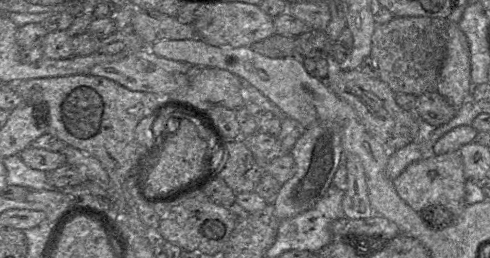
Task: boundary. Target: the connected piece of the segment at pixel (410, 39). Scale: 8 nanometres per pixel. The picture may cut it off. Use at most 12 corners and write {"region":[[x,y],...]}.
{"region":[[448,19],[377,24],[370,57],[395,94],[436,91]]}

